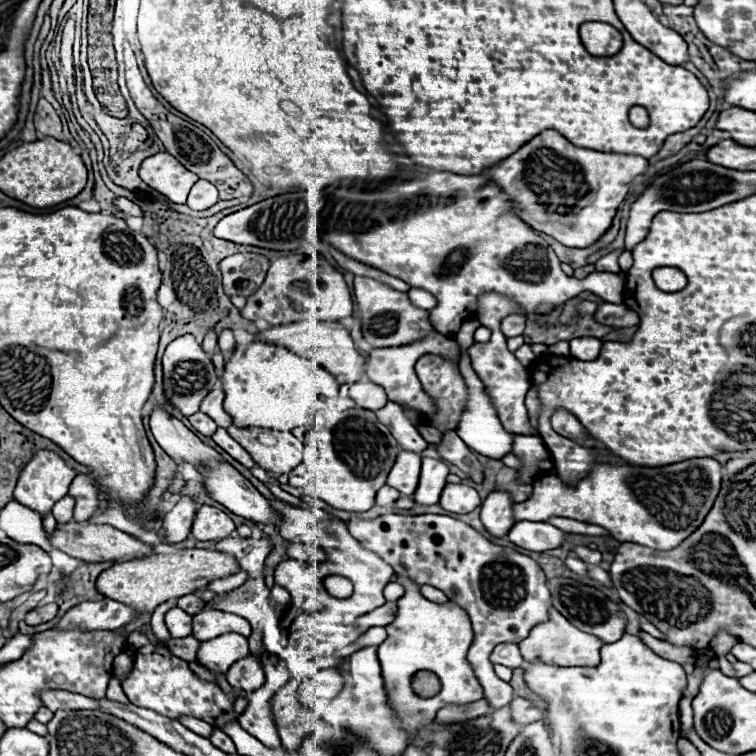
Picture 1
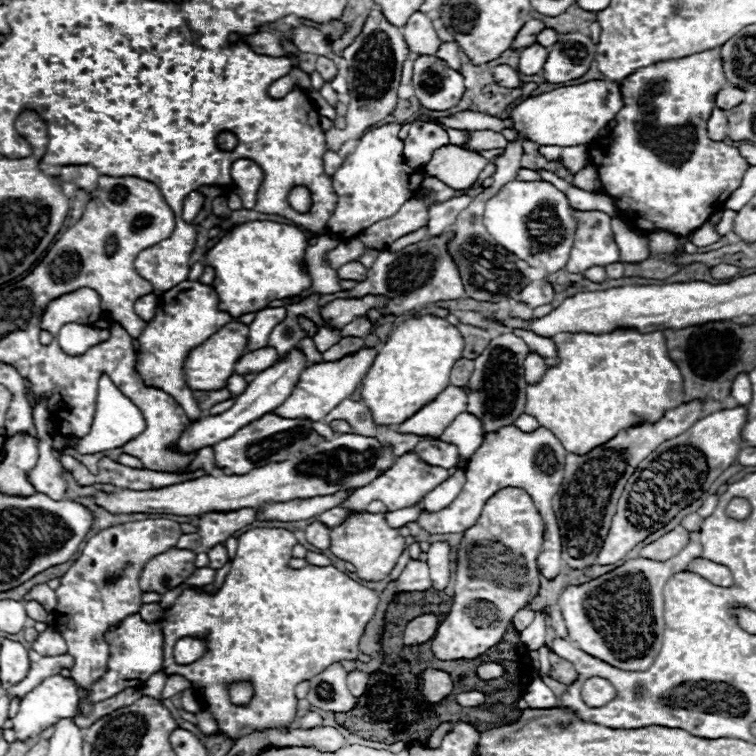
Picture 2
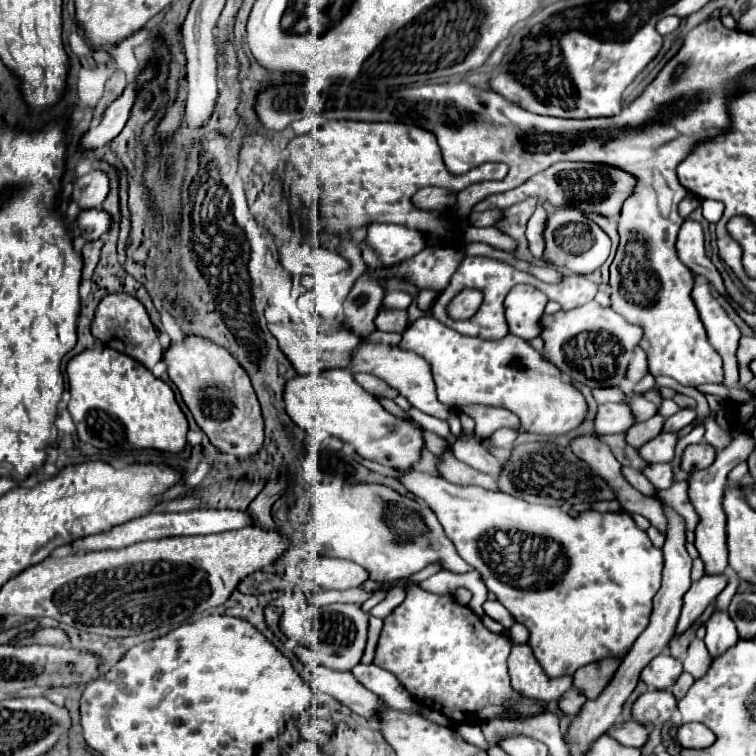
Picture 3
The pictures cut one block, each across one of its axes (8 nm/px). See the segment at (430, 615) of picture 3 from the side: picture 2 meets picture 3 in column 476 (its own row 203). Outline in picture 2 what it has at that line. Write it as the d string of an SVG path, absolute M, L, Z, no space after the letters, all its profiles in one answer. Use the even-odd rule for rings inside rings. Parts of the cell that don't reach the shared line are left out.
M718 48L658 62L636 70L630 78L622 80L622 98L626 100L626 106L620 110L618 126L610 136L598 138L590 144L590 158L598 168L602 192L614 198L620 210L618 216L626 220L630 228L638 228L642 232L668 230L686 236L702 226L712 212L720 210L728 196L742 184L748 162L740 156L738 148L714 142L706 134L706 124L722 86L726 86L726 78Z

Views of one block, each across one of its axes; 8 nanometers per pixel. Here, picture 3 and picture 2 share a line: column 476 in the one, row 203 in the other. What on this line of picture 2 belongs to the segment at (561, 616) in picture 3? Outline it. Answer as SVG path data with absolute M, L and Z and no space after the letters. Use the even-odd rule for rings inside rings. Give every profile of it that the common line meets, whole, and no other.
M514 180L502 186L502 190L494 198L490 198L490 202L486 202L484 226L500 246L504 246L530 266L544 268L548 274L552 274L566 266L570 250L574 246L578 222L572 216L572 206L566 194L562 194L554 184L544 180Z

